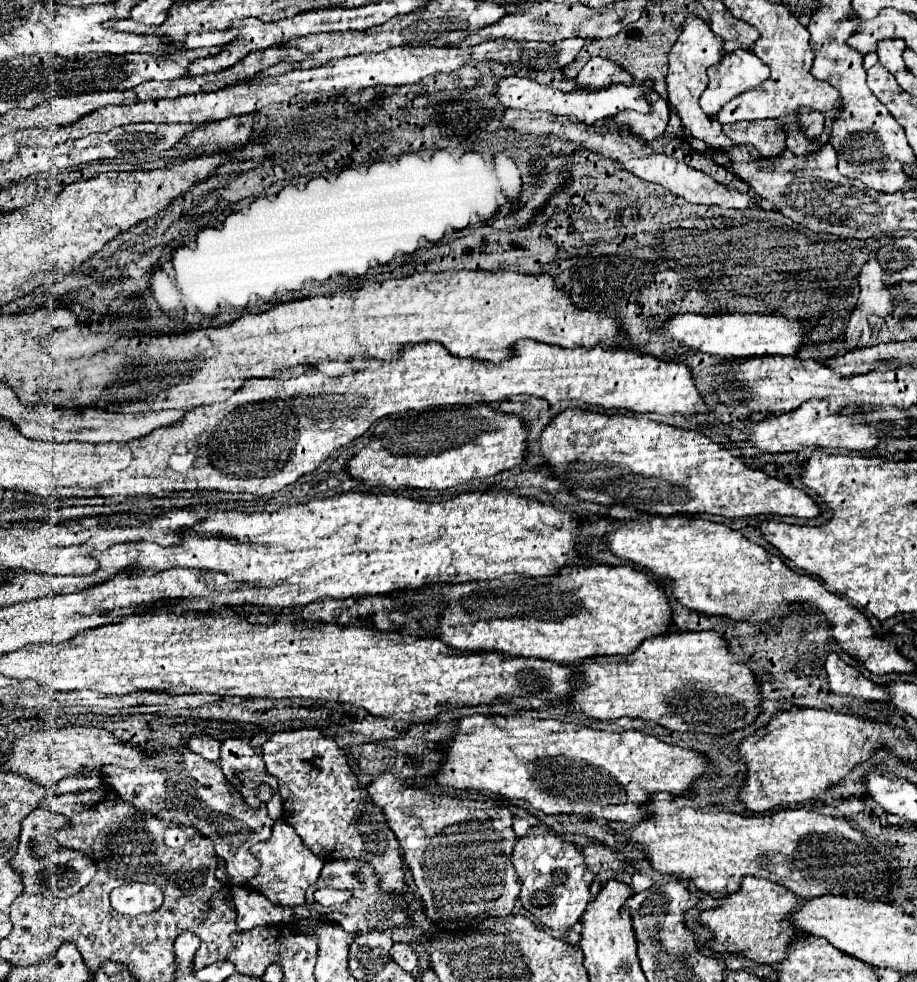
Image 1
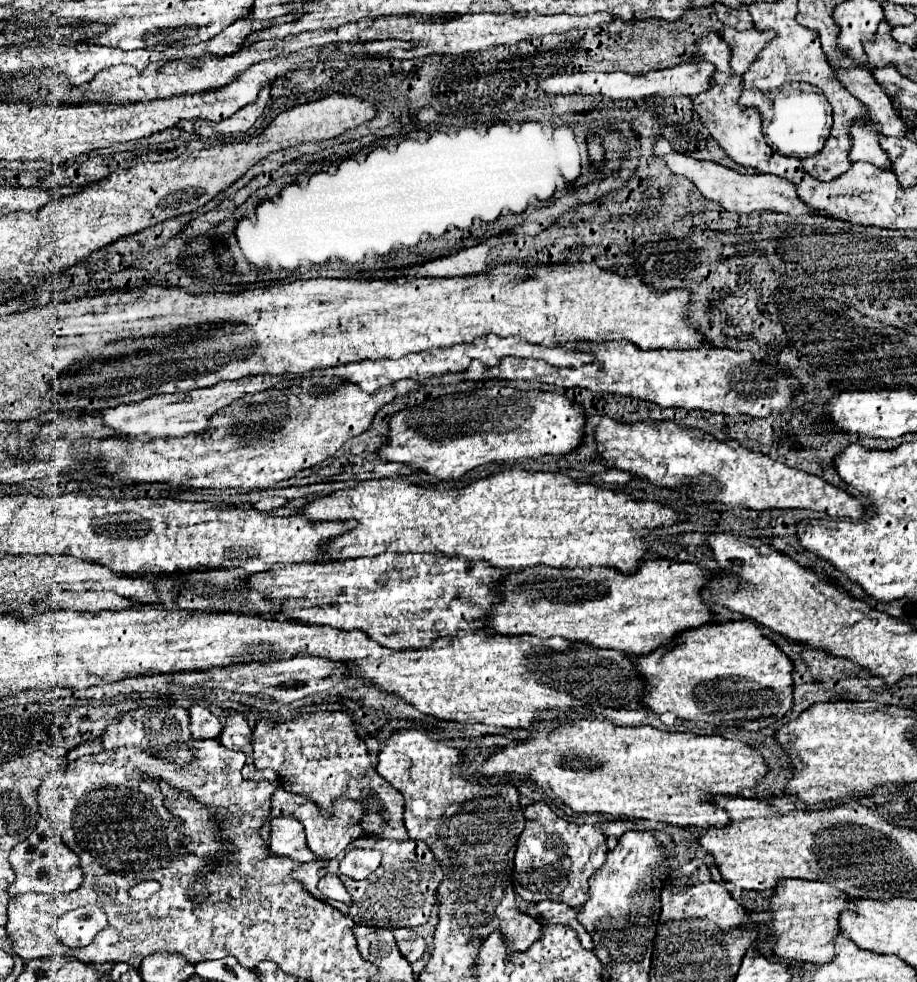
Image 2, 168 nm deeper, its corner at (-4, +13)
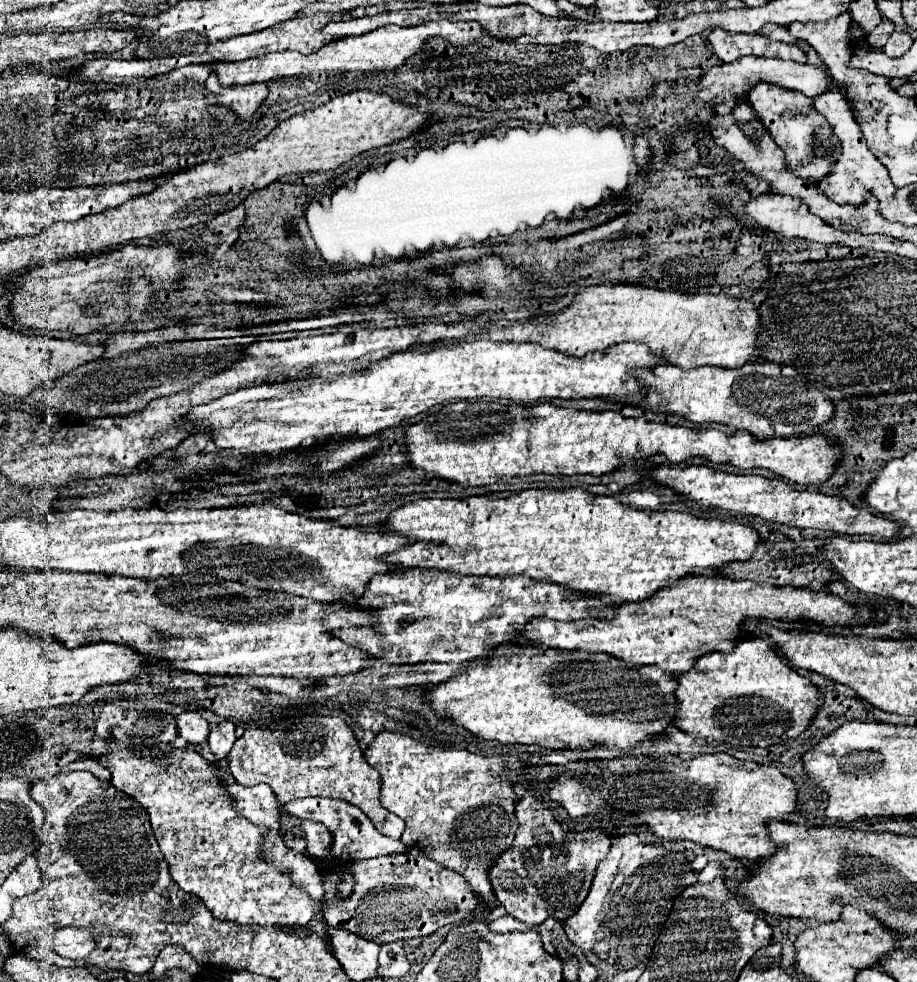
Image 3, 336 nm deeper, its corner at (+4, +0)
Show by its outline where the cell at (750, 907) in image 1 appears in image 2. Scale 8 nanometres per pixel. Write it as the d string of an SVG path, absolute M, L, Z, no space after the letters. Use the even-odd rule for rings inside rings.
M781 880L779 886L773 890L769 898L771 906L767 914L767 928L773 930L775 936L775 956L787 958L787 960L799 960L799 962L811 962L811 964L825 964L835 958L835 938L839 934L839 916L845 910L853 910L851 898L837 890L835 886L829 886L825 882L809 882L809 880Z

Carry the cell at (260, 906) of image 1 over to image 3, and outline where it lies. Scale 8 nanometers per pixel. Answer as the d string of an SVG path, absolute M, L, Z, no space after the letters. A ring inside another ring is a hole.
M423 851L393 853L373 859L353 859L345 867L323 873L325 911L323 919L337 929L345 929L363 939L385 945L389 941L409 941L435 933L443 925L465 921L471 911L481 907L481 901L461 875L433 863ZM345 875L353 877L353 893L341 899L337 885Z

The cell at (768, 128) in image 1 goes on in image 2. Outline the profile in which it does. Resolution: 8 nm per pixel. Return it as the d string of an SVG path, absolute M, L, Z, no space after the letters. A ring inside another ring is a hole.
M785 82L773 92L745 90L739 102L743 106L755 106L761 112L765 140L773 150L777 150L783 156L807 158L807 156L819 154L829 136L831 120L827 118L831 114L831 106L823 98L821 90L805 82Z

